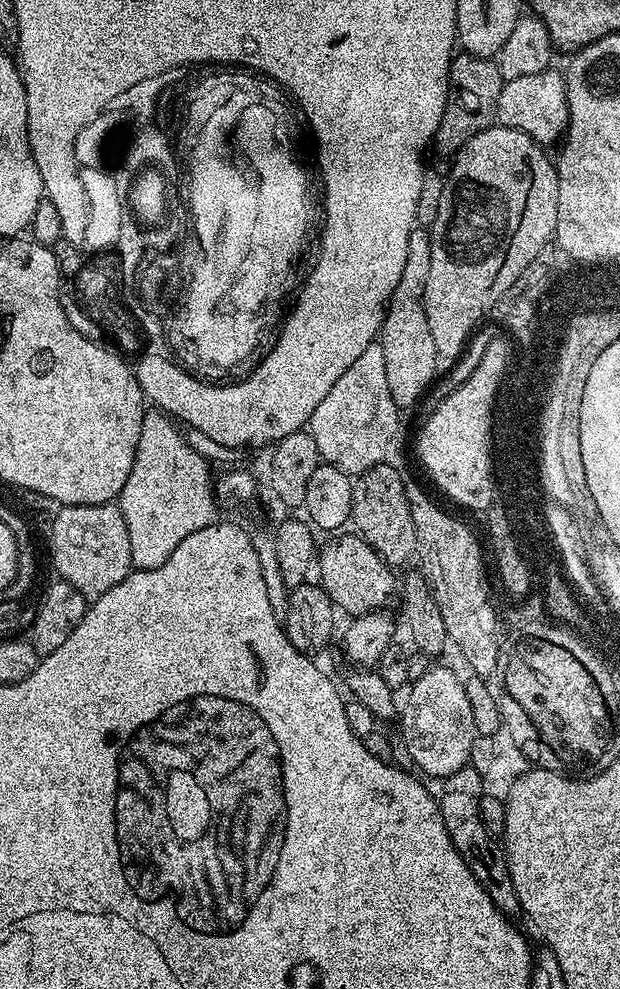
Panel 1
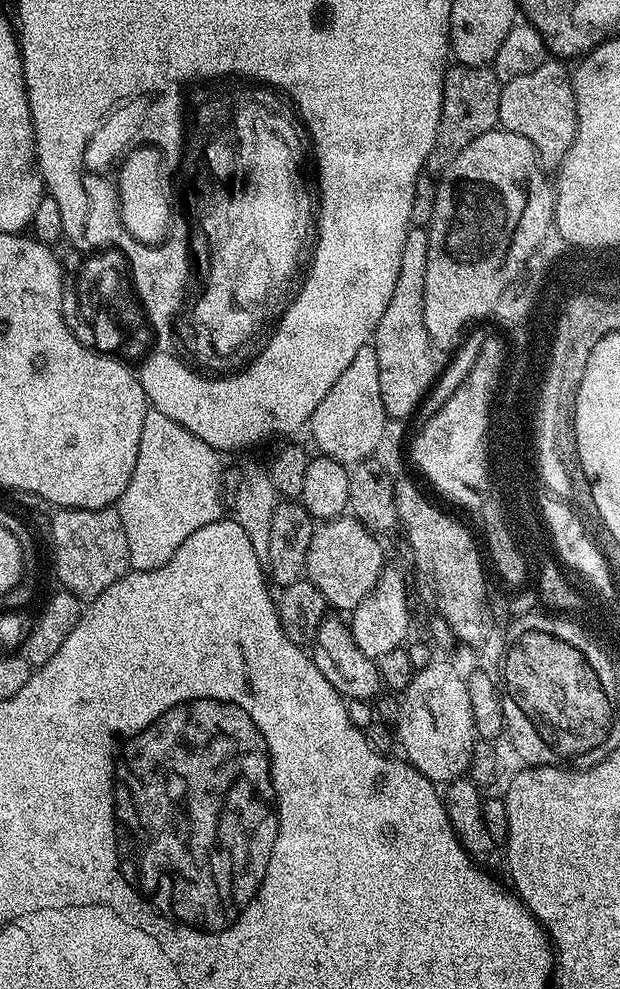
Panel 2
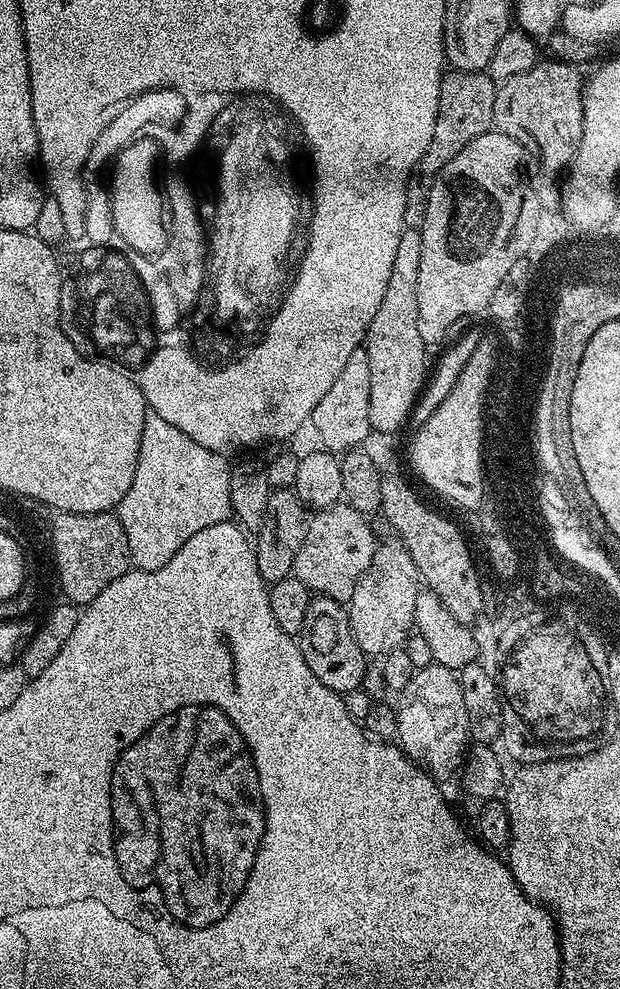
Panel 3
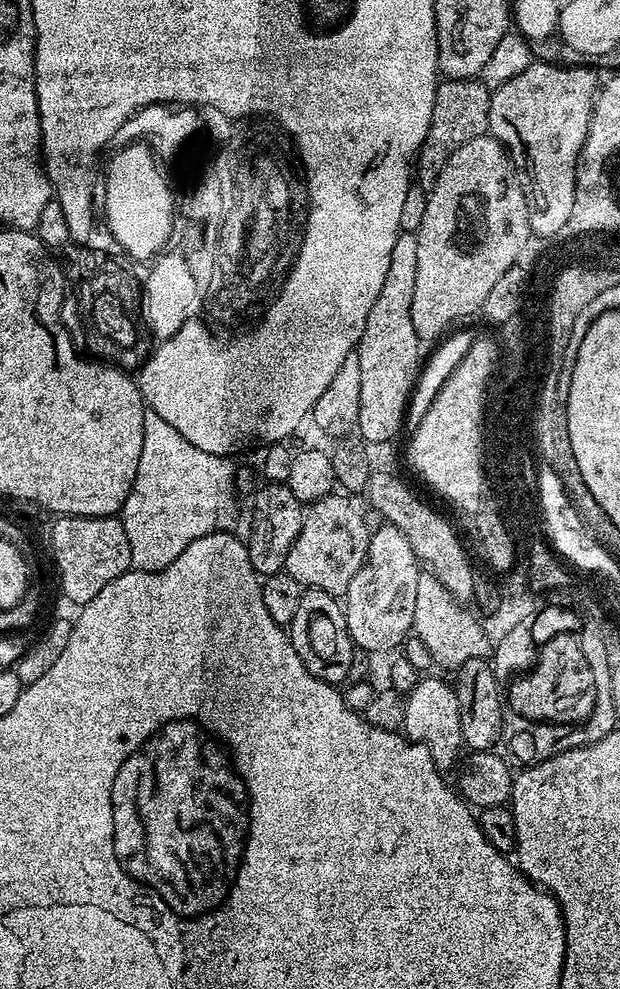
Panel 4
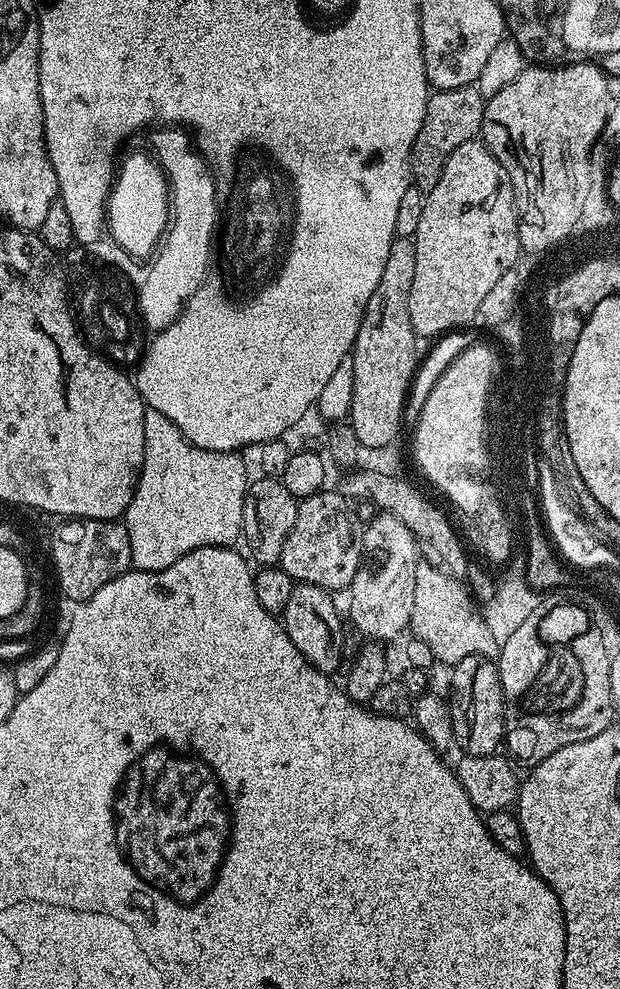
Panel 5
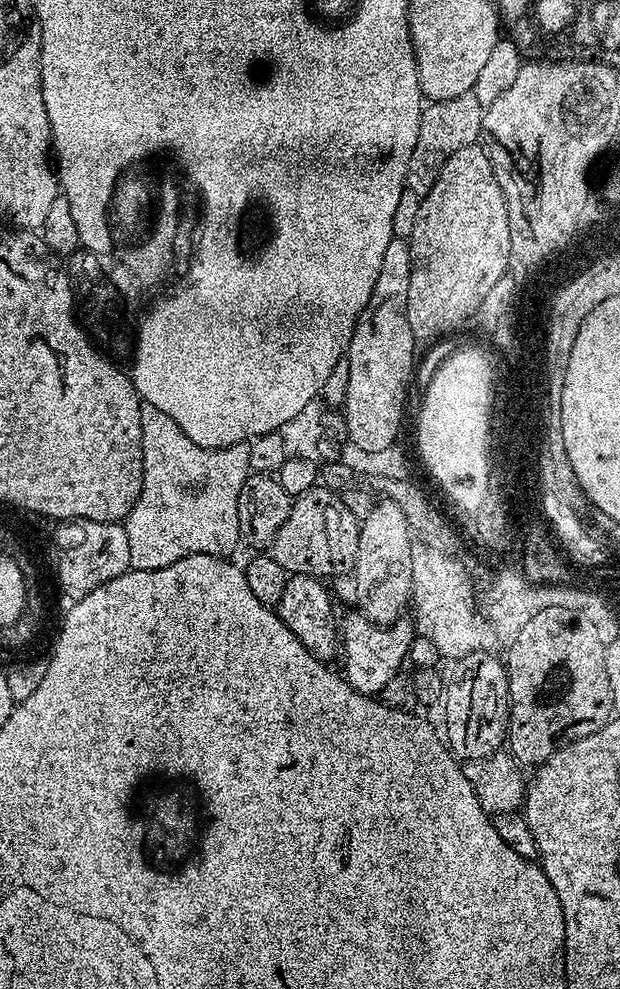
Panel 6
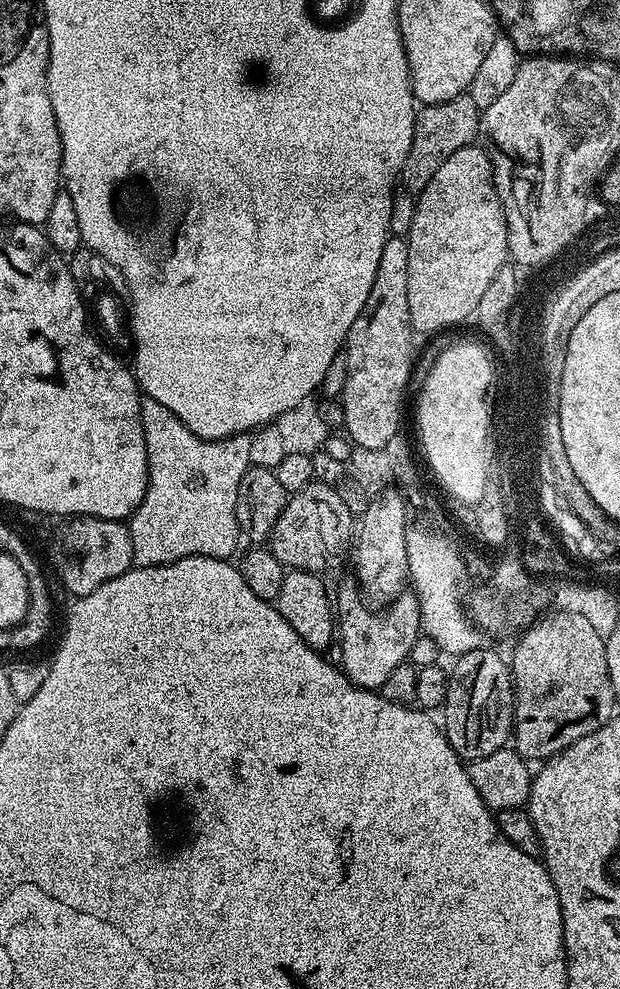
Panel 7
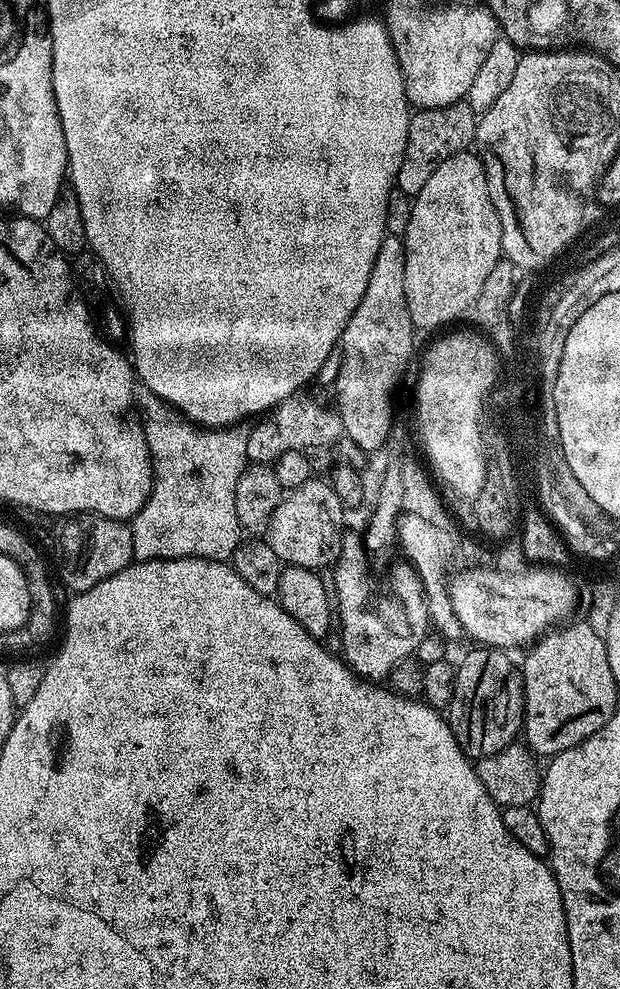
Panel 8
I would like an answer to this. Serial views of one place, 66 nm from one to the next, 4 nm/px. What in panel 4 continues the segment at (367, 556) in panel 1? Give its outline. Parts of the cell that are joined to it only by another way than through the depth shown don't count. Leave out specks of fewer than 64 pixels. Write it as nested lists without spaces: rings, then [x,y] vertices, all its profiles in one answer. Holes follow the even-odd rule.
[[[344,494],[323,496],[304,508],[301,530],[286,554],[283,569],[305,589],[317,588],[337,598],[343,597],[368,553],[369,532],[362,511],[347,499],[351,500]]]

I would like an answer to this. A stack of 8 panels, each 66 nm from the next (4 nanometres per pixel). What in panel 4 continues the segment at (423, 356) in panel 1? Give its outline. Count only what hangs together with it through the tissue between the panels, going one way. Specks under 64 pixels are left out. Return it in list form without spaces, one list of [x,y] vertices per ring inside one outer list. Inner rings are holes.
[[[401,232],[390,250],[390,266],[386,282],[370,306],[366,330],[356,345],[362,370],[362,402],[358,402],[358,435],[365,444],[375,446],[395,438],[405,427],[405,412],[422,367],[422,341],[410,318],[410,302],[414,302],[414,282],[418,275],[418,238],[415,232]]]

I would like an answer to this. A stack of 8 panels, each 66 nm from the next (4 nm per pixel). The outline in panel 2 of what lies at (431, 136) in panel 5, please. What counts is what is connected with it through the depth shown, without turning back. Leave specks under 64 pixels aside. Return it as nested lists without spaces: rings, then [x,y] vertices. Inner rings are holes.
[[[453,63],[444,73],[444,89],[442,90],[442,114],[436,135],[436,144],[430,157],[431,167],[443,170],[448,167],[474,138],[493,131],[499,125],[498,102],[502,81],[498,79],[491,67],[470,66]]]

